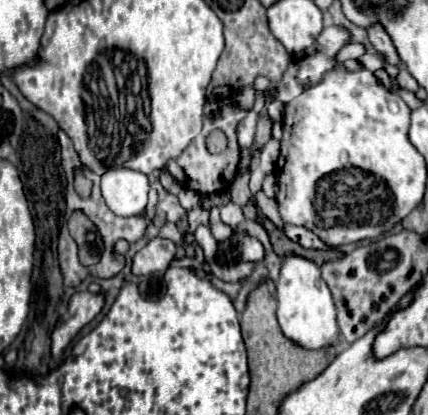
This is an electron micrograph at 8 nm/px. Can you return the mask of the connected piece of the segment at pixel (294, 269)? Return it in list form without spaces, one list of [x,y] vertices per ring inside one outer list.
[[[291,255],[285,257],[281,267],[281,277],[277,281],[277,319],[281,325],[281,331],[287,339],[291,339],[295,345],[317,351],[323,347],[333,347],[339,339],[339,325],[337,325],[337,309],[331,297],[329,287],[321,279],[321,271],[315,263]]]

